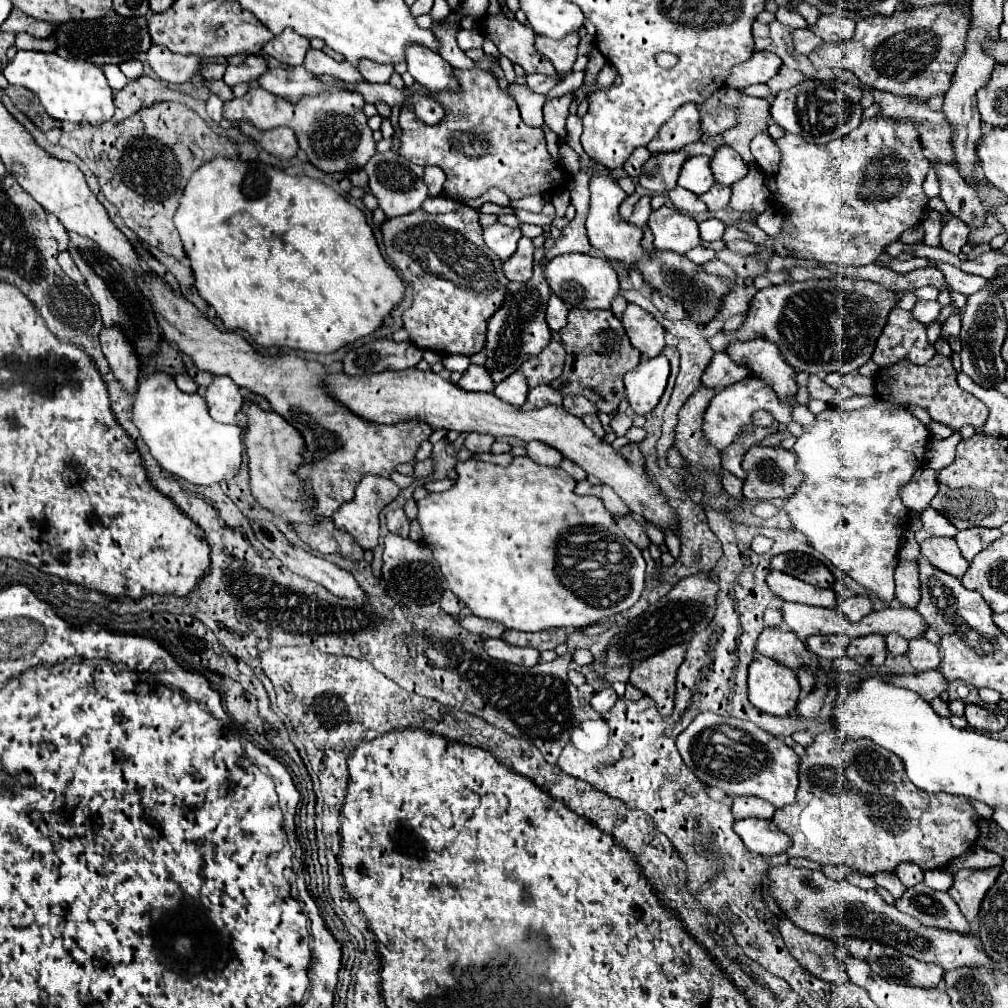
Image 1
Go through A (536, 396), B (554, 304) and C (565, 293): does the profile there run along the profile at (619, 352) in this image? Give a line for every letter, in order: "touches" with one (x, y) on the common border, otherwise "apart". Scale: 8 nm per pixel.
A: touches (555, 390)
B: touches (566, 321)
C: touches (589, 309)

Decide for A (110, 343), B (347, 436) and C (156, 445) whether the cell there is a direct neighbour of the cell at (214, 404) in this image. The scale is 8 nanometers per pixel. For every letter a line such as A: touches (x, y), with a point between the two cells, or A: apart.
A: apart
B: touches (230, 379)
C: touches (214, 418)

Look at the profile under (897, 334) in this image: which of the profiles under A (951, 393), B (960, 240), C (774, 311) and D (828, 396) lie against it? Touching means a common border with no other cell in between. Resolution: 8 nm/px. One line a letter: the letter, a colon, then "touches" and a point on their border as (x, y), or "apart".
A: touches (910, 361)
B: apart
C: touches (881, 331)
D: apart

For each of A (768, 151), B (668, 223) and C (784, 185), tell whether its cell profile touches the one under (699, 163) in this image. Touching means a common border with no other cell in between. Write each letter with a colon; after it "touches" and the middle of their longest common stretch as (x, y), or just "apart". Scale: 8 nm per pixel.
A: apart
B: apart
C: apart

